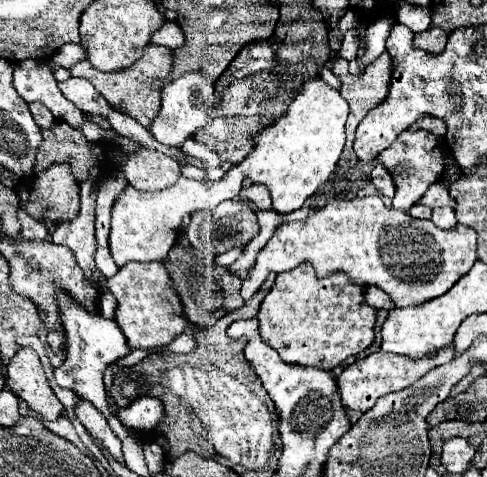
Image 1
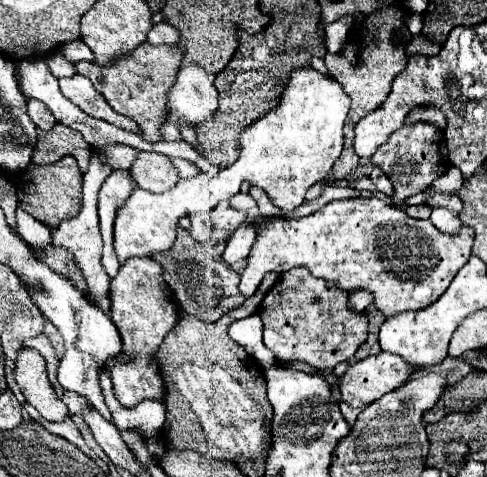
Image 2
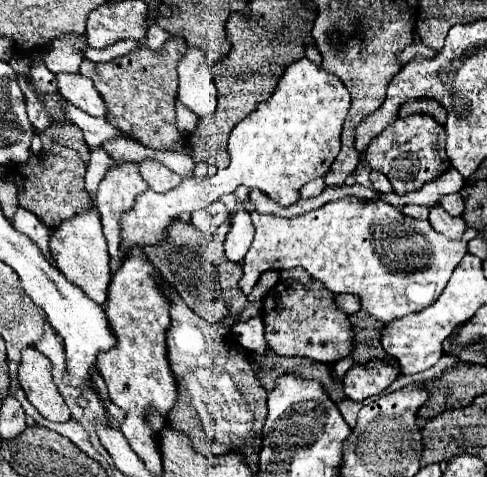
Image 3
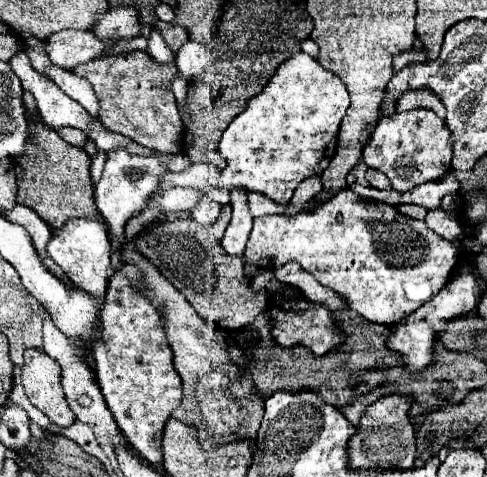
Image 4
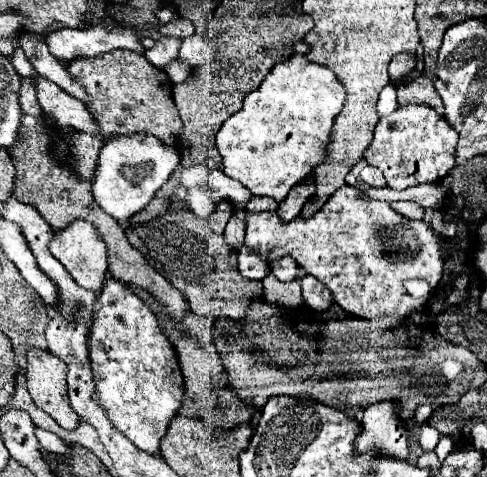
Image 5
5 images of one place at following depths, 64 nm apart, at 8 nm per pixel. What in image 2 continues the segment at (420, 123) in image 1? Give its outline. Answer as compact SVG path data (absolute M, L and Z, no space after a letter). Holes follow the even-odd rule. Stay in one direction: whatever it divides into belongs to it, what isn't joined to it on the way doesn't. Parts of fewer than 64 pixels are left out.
M416 106L408 116L406 122L416 122L416 120L424 120L430 124L436 124L436 128L446 128L446 116L442 110L438 110L436 106Z

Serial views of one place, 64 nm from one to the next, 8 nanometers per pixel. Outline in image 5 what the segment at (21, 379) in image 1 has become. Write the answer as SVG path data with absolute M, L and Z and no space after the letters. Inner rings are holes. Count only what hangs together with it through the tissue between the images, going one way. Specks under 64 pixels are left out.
M40 348L28 350L28 392L38 408L50 414L62 428L72 430L80 424L80 416L72 412L66 394L66 372L68 366L64 360L52 356L50 352L42 352Z

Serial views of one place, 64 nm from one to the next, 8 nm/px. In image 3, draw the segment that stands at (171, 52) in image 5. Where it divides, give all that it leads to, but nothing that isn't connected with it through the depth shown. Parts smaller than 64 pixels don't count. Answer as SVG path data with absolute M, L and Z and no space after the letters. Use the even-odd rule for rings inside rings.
M150 26L148 28L148 34L146 34L146 46L150 48L150 50L154 50L154 52L160 52L162 50L162 46L164 46L164 42L170 38L170 34L166 32L166 30L162 30L162 28L158 28L158 26Z

